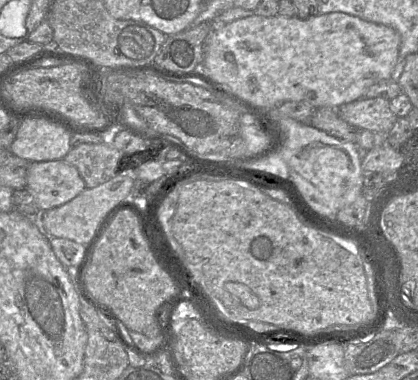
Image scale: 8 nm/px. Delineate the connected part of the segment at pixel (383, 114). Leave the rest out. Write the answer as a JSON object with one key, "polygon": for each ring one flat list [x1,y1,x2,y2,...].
{"polygon":[[382,97,361,98,336,110,353,127,378,133,388,133,398,118,391,109,390,101]]}

